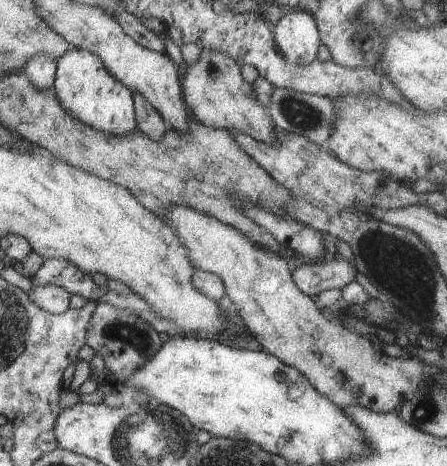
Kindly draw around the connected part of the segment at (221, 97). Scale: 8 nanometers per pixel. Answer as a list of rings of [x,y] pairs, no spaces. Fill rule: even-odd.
[[[202,49],[197,62],[184,65],[181,77],[184,98],[193,119],[217,130],[244,132],[269,146],[277,142],[278,127],[269,108],[263,106],[254,86],[243,76],[242,67],[231,56],[219,50]]]

